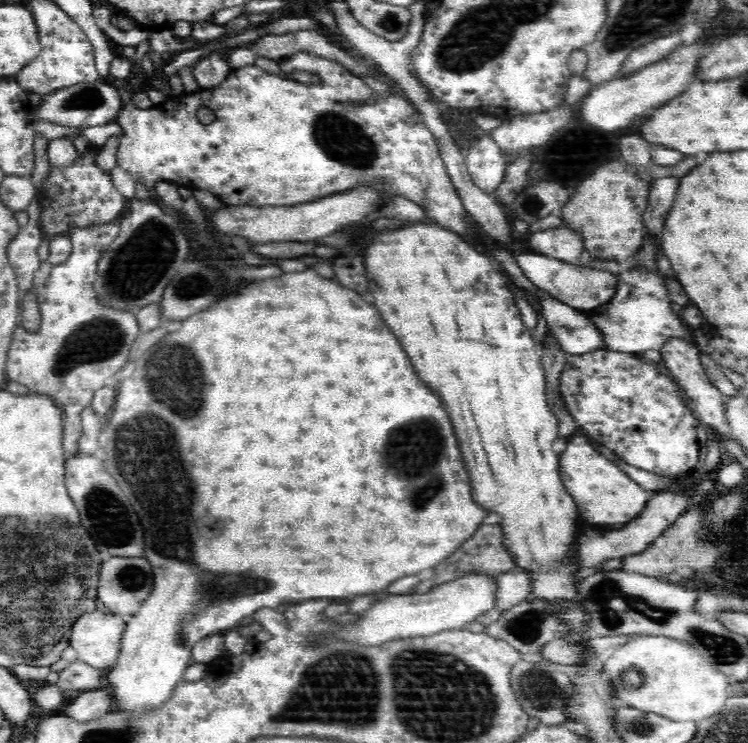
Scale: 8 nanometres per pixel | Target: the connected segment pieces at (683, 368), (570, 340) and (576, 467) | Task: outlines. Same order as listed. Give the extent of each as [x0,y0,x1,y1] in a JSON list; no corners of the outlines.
[[659,336,727,432],[542,294,603,354],[559,434,653,526]]

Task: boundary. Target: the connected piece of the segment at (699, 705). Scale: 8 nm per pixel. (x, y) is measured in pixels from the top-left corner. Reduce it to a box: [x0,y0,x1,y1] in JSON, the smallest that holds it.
[605,636,728,722]

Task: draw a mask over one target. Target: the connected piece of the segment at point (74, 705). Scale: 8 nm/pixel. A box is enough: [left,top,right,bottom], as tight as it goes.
[60,688,113,722]

